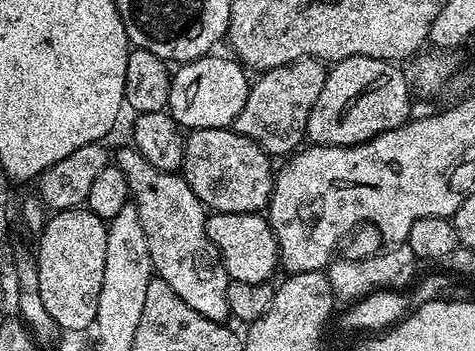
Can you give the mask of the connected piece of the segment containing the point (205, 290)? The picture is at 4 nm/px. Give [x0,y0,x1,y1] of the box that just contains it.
[114,146,231,321]

